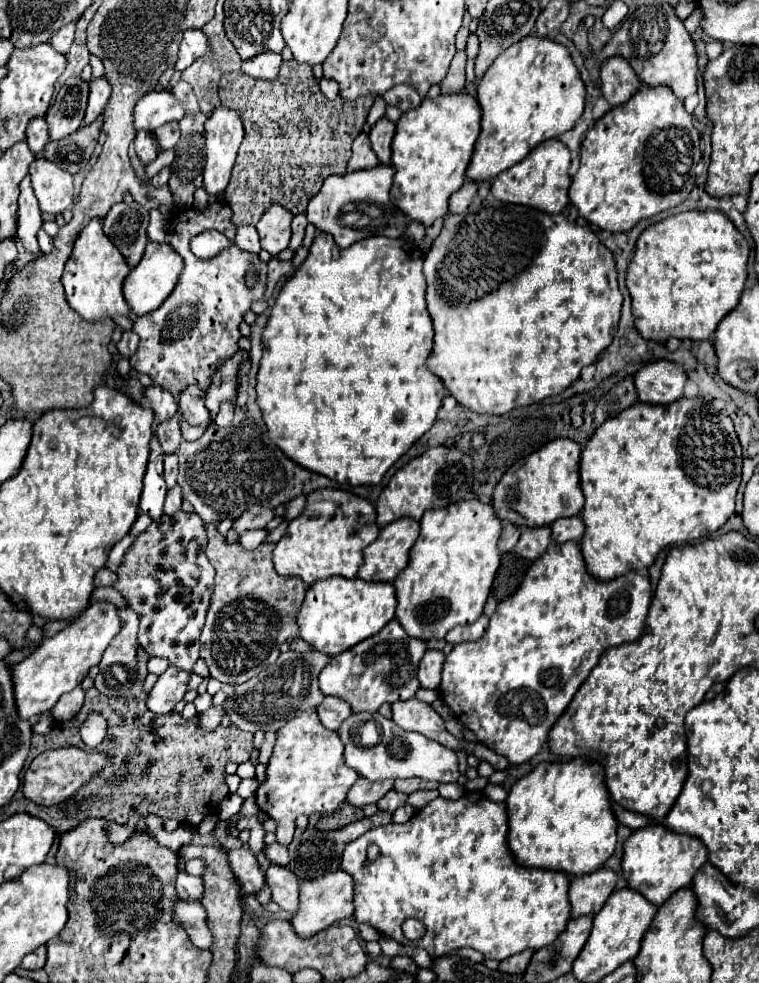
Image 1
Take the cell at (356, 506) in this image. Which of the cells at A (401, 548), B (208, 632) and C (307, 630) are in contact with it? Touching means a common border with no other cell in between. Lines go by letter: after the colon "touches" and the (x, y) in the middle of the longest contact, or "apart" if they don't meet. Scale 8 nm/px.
A: touches (364, 550)
B: touches (285, 575)
C: touches (333, 575)

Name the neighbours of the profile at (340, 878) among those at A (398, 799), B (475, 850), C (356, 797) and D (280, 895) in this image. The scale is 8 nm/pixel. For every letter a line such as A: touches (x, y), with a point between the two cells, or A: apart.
A: apart
B: touches (353, 889)
C: apart
D: touches (298, 896)

